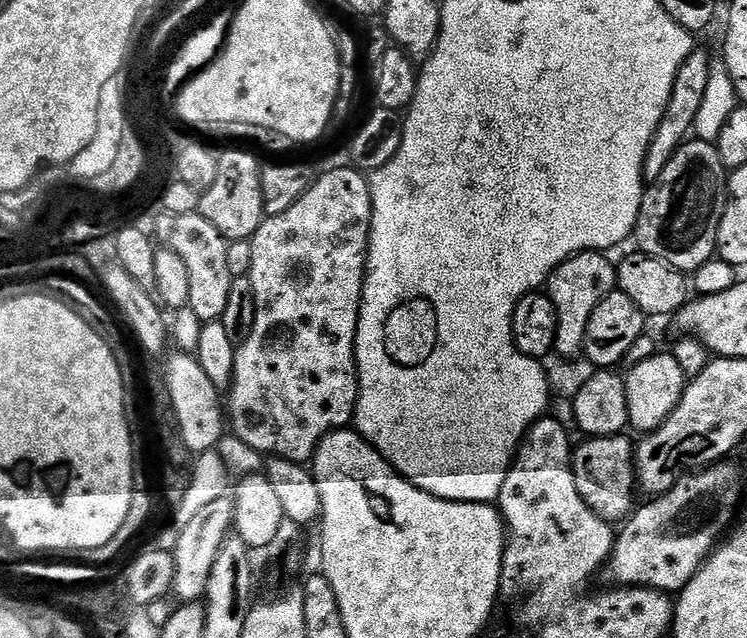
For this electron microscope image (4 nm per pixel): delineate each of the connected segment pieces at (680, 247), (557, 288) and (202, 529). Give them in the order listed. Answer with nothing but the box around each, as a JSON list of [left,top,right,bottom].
[[634,140,729,274],[546,251,617,358],[172,494,236,602]]

